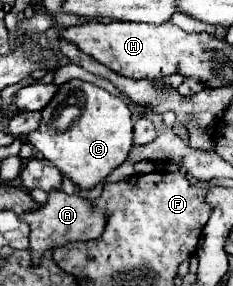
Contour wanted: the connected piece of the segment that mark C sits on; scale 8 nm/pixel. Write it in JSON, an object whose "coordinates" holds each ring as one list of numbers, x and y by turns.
{"coordinates":[[68,80,58,86,58,92,40,114,40,126,28,134,28,140,80,188,94,188,128,158,132,146,132,112,122,98,104,88,84,80]]}

